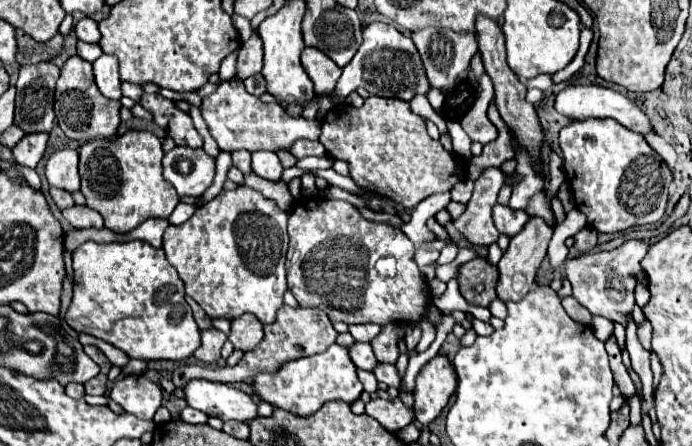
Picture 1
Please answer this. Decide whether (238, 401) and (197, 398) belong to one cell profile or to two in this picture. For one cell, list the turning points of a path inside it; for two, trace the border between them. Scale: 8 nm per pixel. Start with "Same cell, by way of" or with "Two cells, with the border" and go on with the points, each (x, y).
Same cell, by way of (217, 398)

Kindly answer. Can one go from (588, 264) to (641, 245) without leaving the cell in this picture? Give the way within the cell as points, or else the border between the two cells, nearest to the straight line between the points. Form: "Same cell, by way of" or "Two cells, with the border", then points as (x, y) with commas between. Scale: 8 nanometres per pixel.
Same cell, by way of (614, 253)

